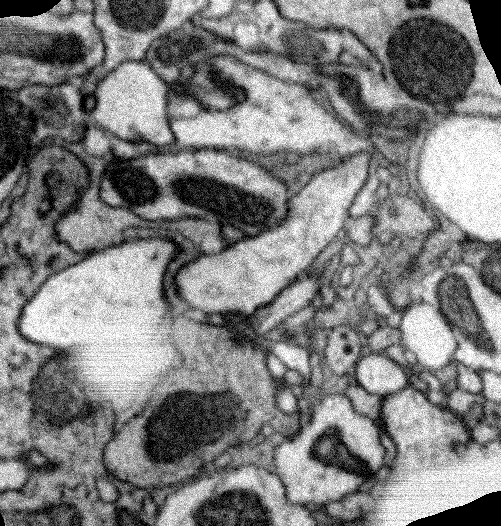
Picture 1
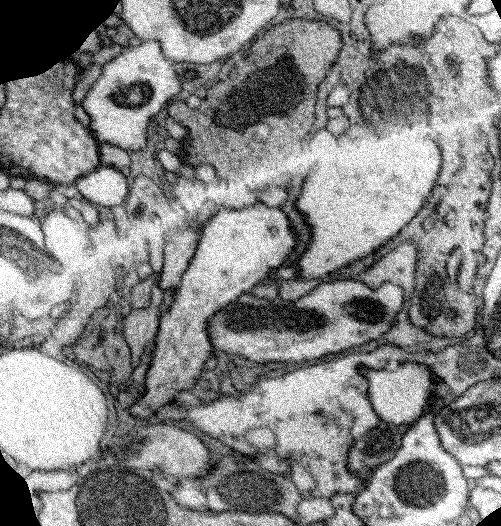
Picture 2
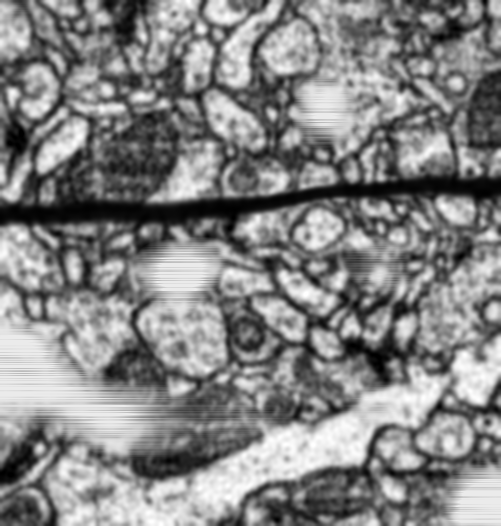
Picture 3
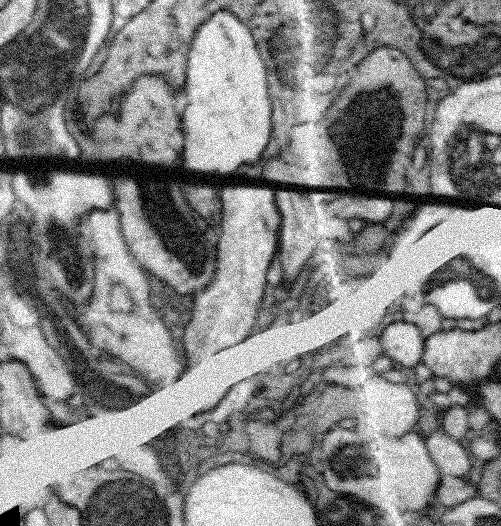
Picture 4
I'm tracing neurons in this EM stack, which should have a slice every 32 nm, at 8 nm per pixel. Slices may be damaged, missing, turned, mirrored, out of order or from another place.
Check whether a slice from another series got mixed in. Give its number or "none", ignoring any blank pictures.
3

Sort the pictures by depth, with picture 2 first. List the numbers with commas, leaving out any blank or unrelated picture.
2, 1, 4

